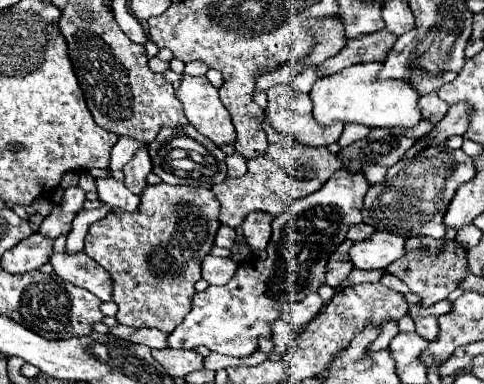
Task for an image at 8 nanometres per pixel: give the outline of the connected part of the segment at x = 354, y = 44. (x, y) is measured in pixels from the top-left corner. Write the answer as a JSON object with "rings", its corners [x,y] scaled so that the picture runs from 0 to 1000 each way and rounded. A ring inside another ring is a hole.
{"rings":[[[800,76],[775,81],[771,91],[750,91],[746,102],[725,102],[700,143],[692,143],[688,154],[676,154],[655,180],[667,201],[676,201],[721,169],[783,159],[783,154],[791,159],[816,107],[820,107],[820,96],[812,96]]]}

